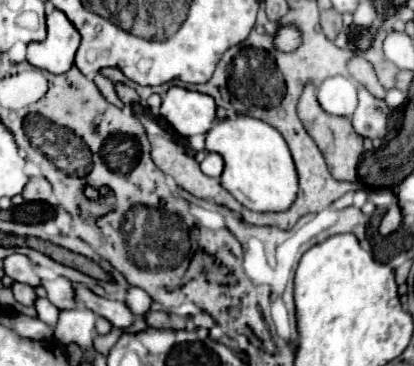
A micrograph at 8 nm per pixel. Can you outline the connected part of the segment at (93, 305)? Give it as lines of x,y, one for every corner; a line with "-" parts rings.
78,285
76,297
84,307
88,307
96,315
108,319
112,323
112,327
116,327
116,329
130,329
130,325
136,321
134,313
128,309
126,303
112,301
112,299
106,299
106,297
98,297
88,287

